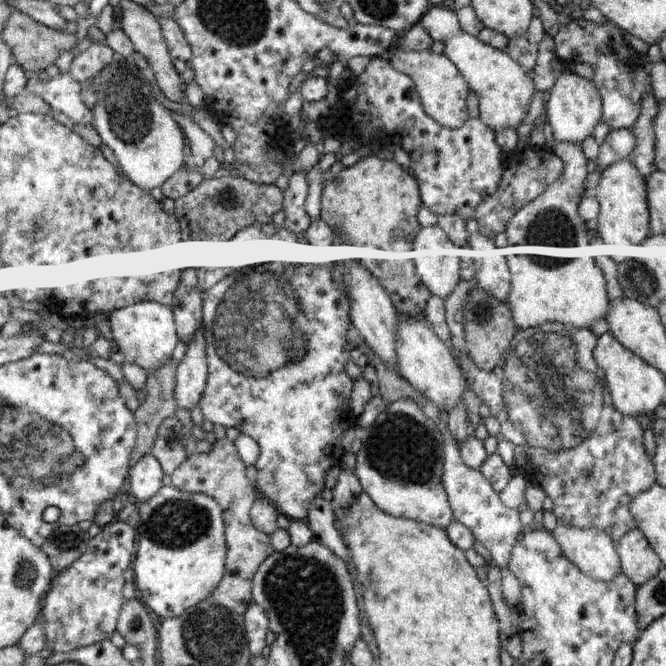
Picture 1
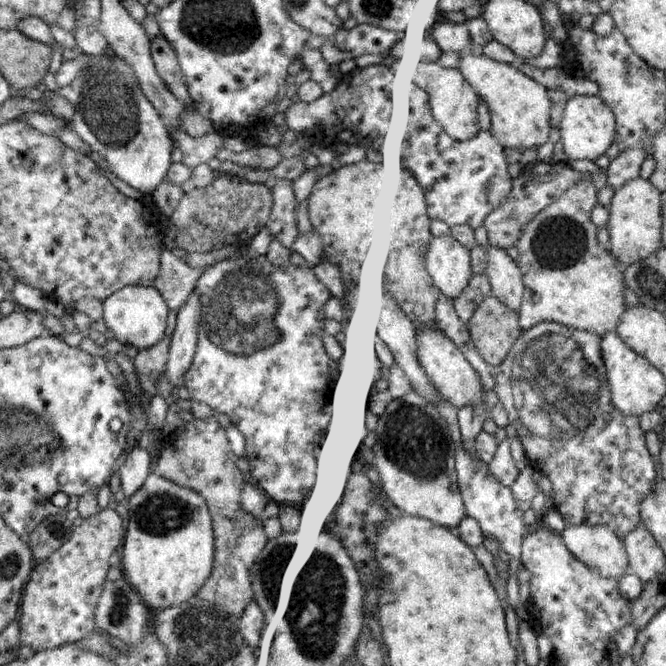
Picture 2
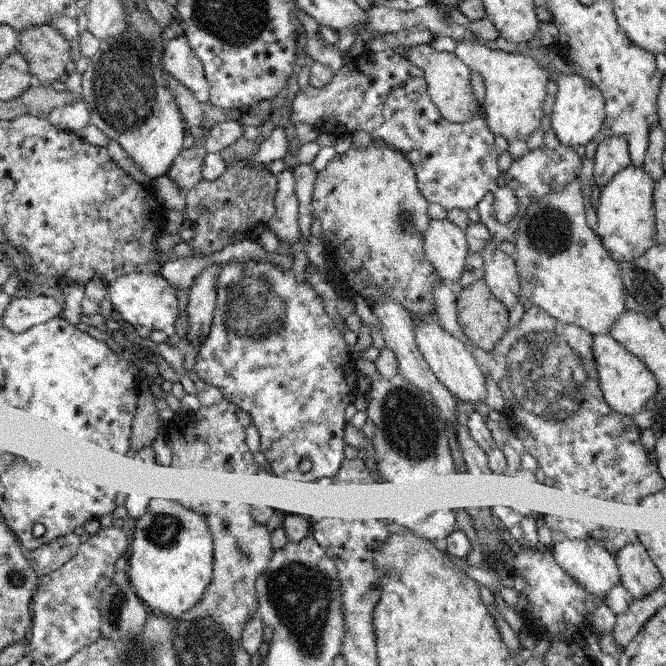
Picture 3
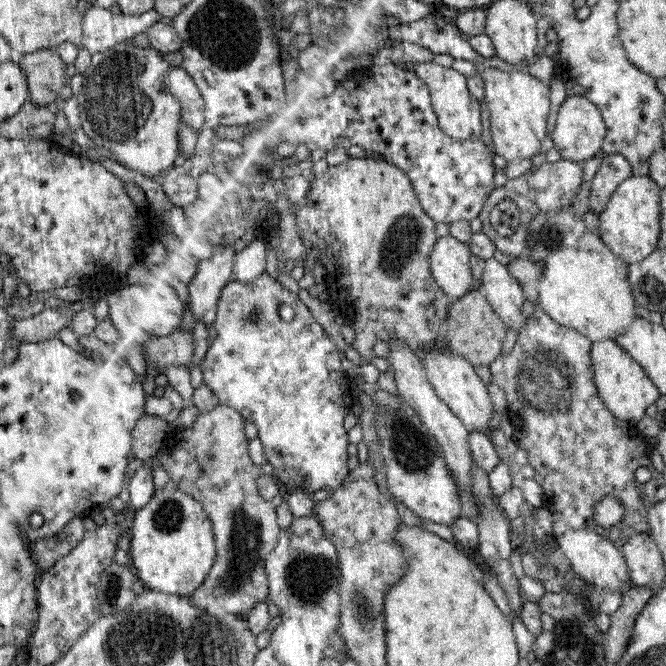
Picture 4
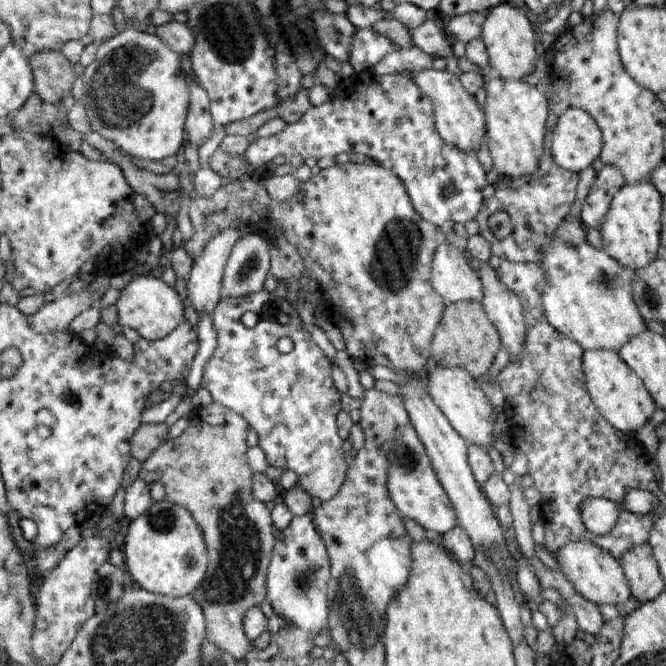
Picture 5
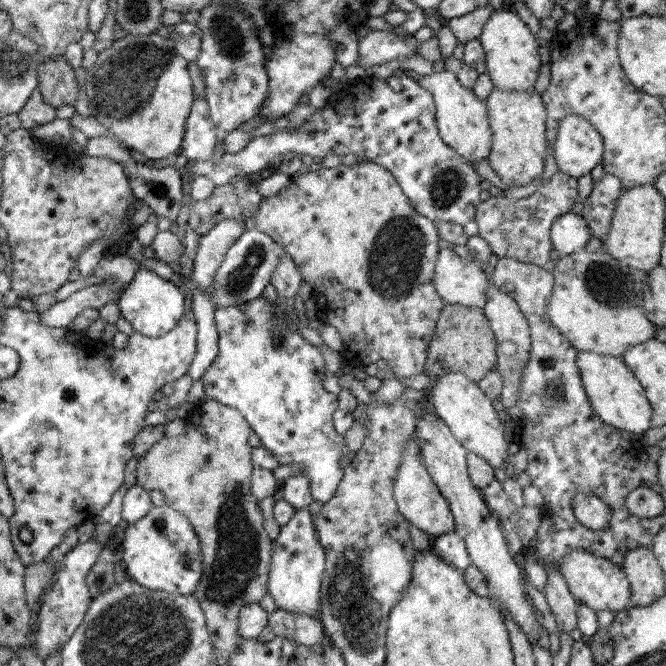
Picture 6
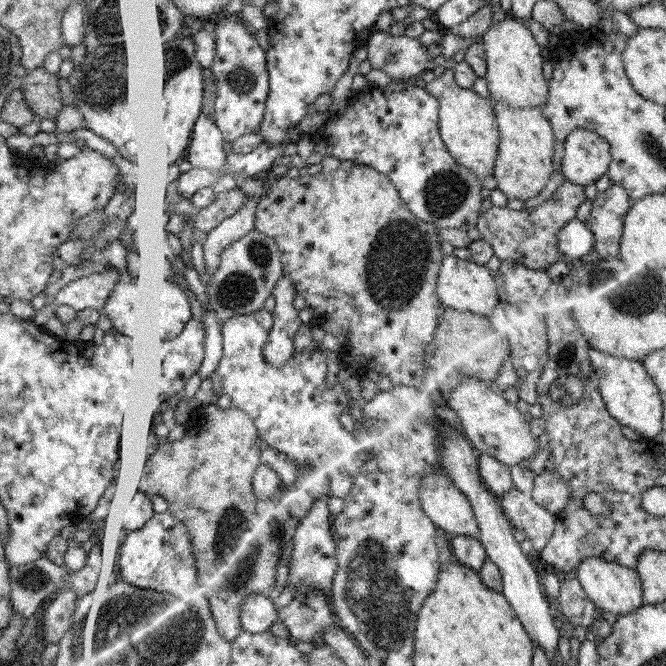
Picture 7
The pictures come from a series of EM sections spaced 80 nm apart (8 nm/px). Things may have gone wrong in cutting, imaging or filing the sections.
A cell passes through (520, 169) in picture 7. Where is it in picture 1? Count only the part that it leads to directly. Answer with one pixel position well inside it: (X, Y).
(504, 90)

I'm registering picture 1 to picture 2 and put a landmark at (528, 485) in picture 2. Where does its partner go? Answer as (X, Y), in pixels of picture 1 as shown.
(521, 493)

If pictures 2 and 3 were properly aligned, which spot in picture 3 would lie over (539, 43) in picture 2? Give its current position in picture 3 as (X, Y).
(530, 20)

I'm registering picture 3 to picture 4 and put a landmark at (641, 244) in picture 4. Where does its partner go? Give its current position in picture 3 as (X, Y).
(639, 244)

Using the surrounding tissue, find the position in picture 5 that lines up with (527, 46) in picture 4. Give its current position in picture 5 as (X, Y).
(524, 51)

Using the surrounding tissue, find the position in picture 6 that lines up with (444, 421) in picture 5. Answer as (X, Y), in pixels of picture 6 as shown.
(444, 421)

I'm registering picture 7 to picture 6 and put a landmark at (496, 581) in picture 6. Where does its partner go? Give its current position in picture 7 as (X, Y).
(515, 579)

